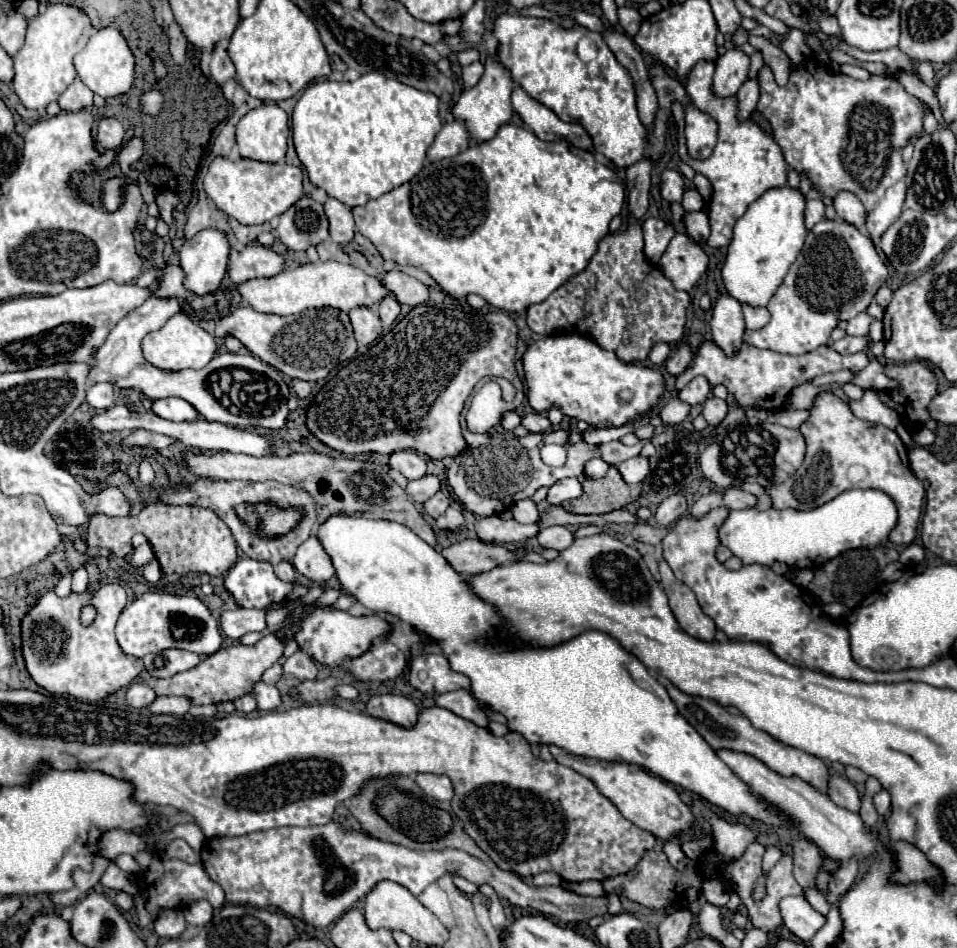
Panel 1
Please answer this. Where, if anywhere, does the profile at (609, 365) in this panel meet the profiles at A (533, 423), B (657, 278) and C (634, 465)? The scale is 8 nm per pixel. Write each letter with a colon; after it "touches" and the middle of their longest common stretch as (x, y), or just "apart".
A: touches (535, 411)
B: touches (595, 342)
C: apart

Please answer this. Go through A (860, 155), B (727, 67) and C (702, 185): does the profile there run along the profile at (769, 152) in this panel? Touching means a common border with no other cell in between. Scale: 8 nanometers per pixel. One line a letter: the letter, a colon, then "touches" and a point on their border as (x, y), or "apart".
A: touches (781, 150)
B: touches (711, 86)
C: touches (710, 183)

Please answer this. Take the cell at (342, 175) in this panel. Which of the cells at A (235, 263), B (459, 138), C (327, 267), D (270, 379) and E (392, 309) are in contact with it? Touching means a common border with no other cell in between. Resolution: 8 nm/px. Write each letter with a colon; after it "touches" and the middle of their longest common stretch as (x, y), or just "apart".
A: apart
B: touches (432, 142)
C: apart
D: apart
E: apart

